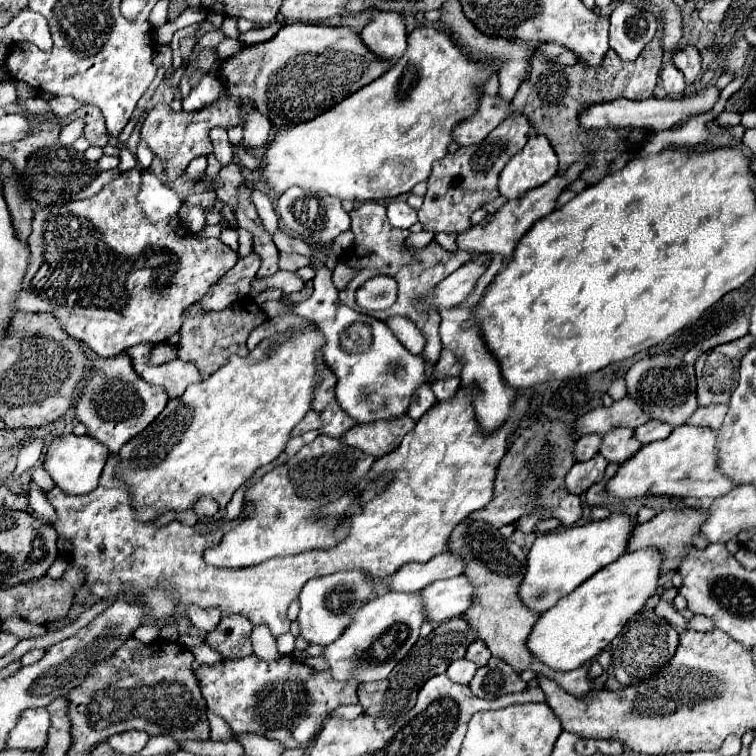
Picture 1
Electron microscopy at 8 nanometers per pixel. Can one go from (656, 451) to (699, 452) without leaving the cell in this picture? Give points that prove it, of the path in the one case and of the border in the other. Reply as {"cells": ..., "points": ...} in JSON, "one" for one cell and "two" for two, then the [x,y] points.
{"cells":"one","points":[[677,453]]}

